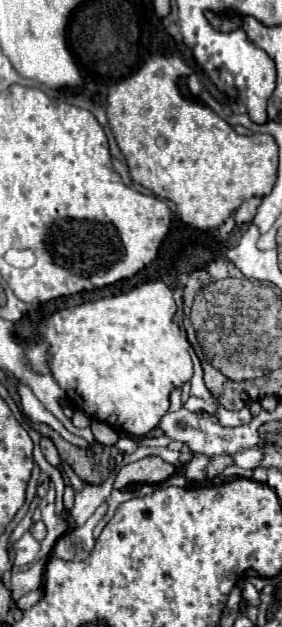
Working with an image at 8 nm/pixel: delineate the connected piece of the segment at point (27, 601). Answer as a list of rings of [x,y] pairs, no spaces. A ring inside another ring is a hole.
[[[37,589],[37,591],[29,591],[29,593],[25,593],[25,595],[17,601],[17,607],[23,609],[23,611],[25,611],[25,609],[31,609],[31,607],[41,599],[41,595],[43,595],[43,593],[41,593],[39,589]]]

